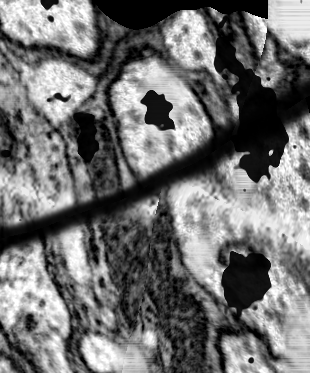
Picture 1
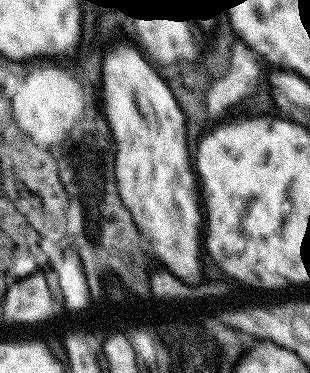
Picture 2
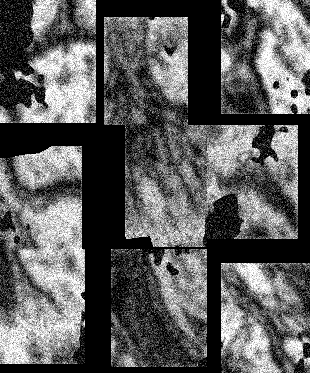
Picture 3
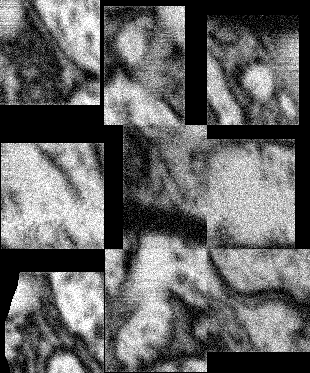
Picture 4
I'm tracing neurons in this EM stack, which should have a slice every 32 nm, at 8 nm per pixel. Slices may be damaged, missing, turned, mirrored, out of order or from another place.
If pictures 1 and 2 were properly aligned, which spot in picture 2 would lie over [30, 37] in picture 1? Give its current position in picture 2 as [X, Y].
[19, 48]

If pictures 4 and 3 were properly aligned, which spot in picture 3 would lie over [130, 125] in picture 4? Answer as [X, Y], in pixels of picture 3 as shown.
[0, 245]

